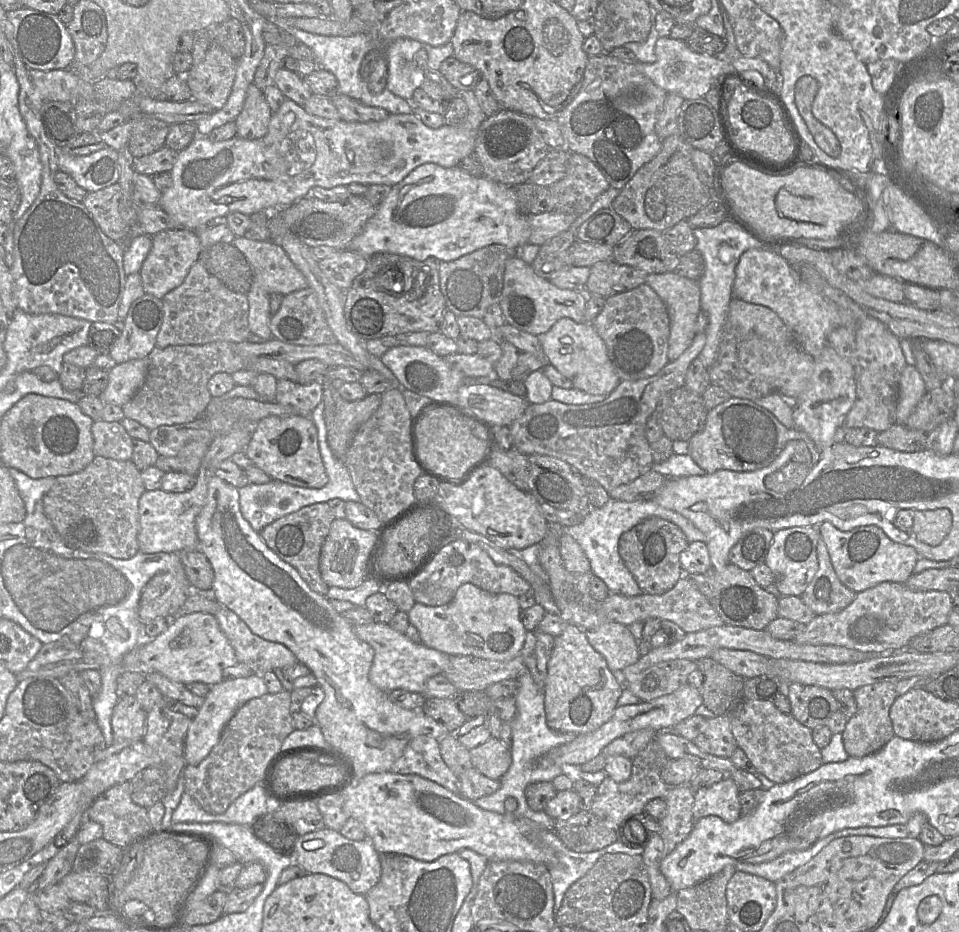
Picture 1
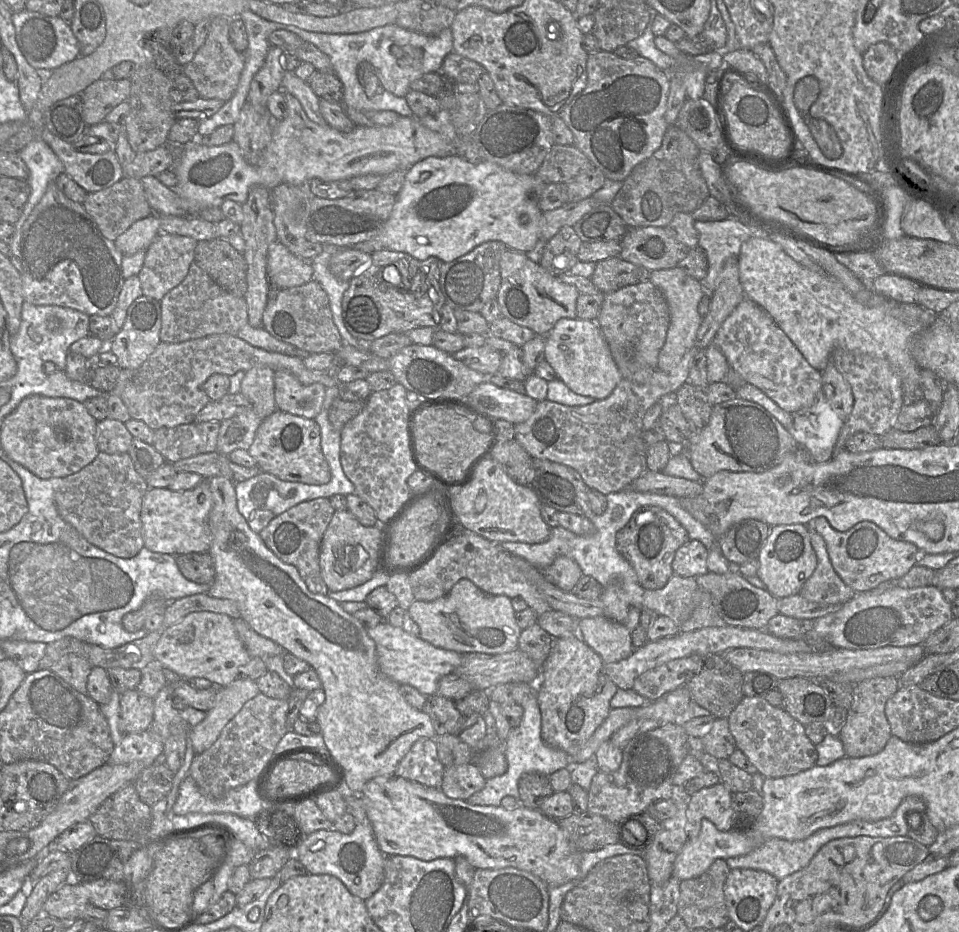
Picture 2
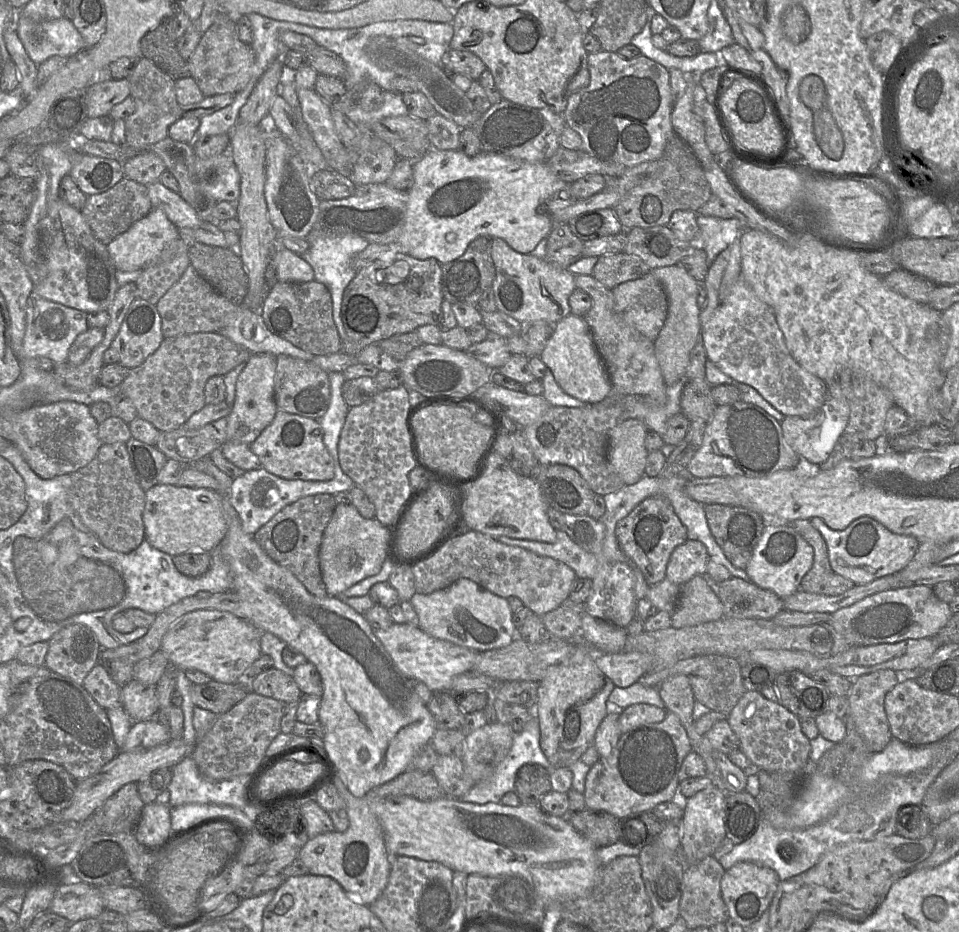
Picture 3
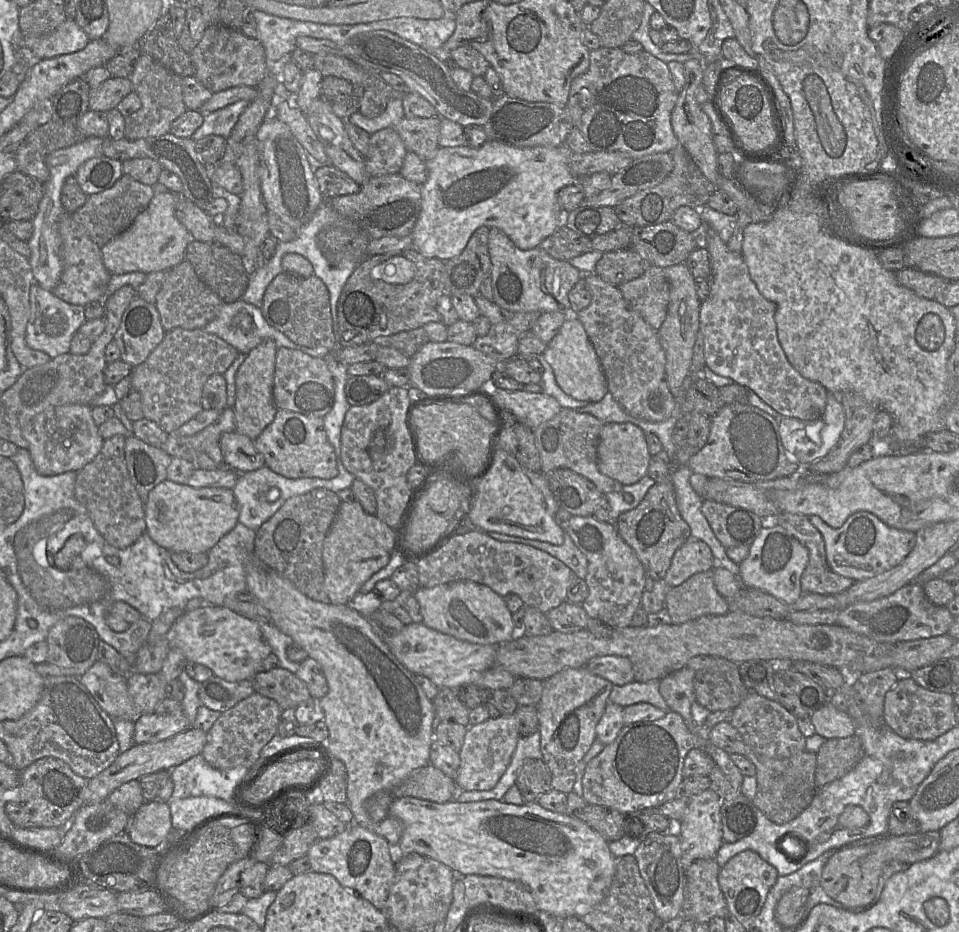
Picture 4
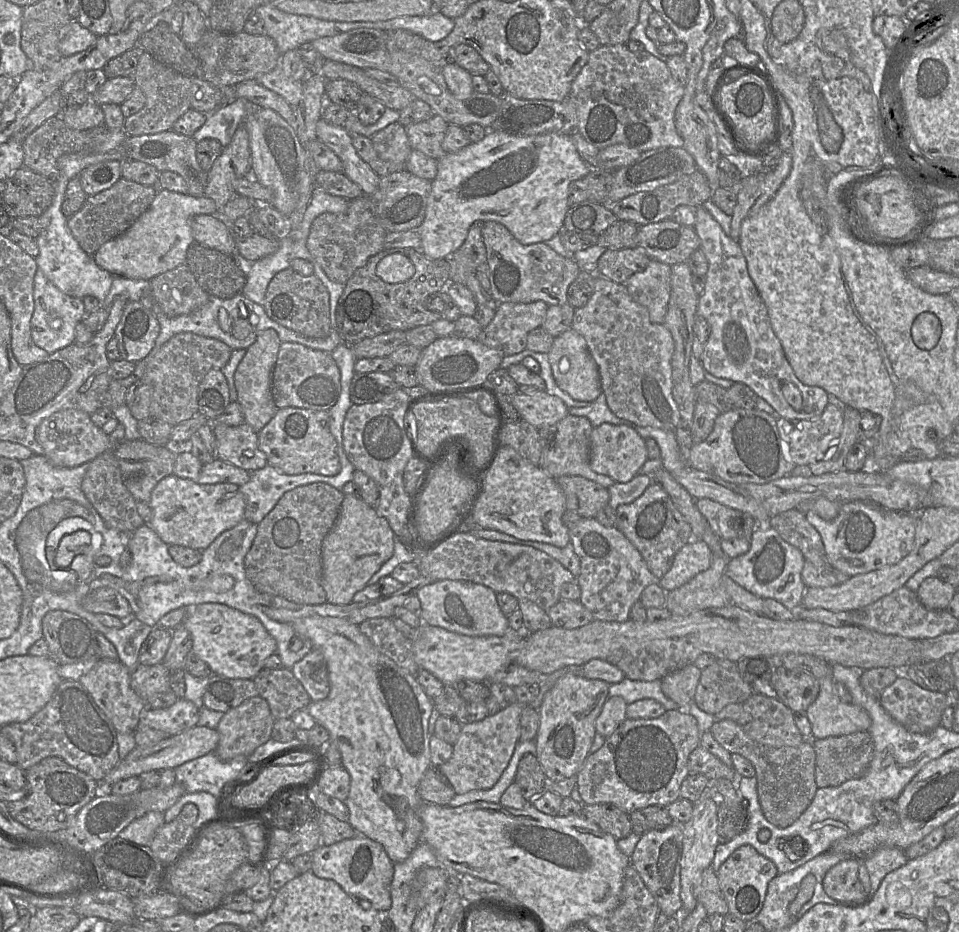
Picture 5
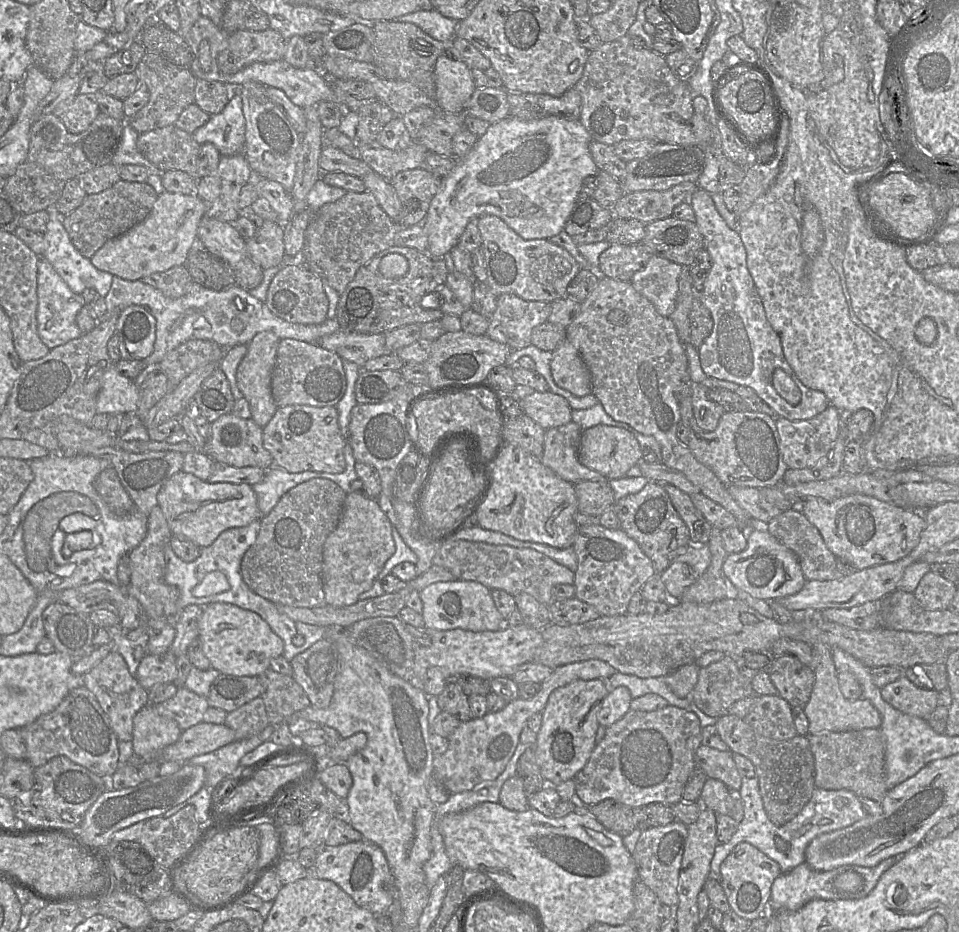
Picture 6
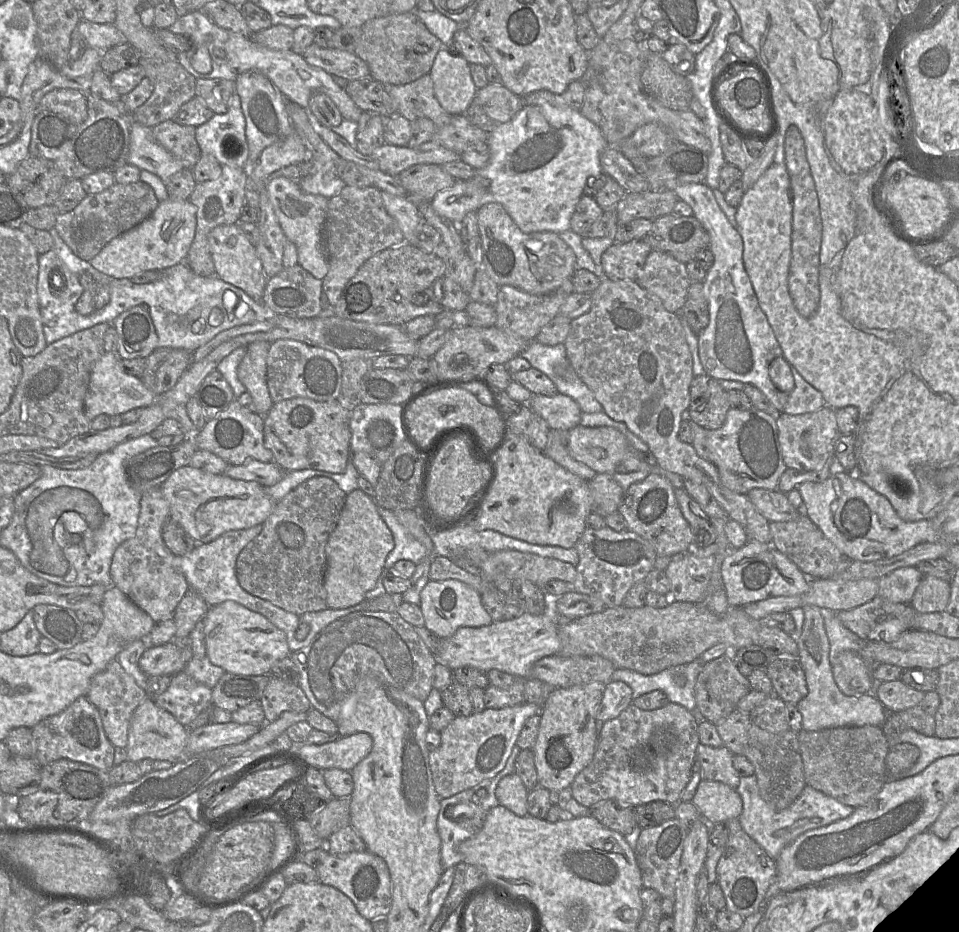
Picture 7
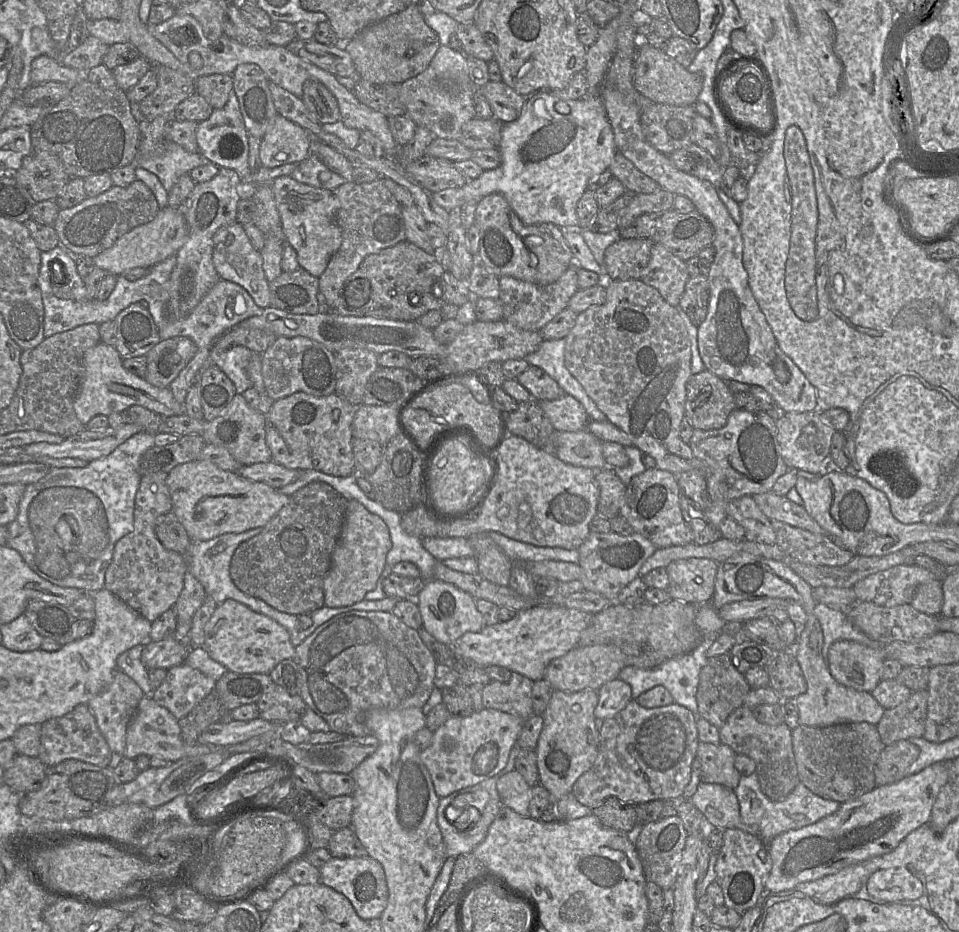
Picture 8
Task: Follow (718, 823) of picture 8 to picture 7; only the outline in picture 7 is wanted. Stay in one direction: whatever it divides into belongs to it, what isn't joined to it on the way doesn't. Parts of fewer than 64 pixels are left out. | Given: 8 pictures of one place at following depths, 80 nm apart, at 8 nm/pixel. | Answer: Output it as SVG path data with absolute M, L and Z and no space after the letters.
M702 779L691 802L710 825L738 818L743 809L736 790L720 781Z

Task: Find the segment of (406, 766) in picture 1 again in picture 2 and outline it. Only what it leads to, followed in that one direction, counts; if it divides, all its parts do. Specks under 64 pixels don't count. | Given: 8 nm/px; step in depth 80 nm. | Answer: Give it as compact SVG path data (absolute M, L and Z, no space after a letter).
M420 738L399 762L394 775L440 789L444 768L433 740Z

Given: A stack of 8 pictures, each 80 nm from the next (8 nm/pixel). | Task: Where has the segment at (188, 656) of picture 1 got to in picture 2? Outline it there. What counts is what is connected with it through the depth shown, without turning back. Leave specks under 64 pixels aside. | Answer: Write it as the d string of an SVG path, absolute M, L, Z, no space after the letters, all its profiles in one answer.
M209 611L193 612L168 627L154 650L154 659L179 678L206 678L216 687L224 687L239 677L239 669L251 656L237 635L233 619Z

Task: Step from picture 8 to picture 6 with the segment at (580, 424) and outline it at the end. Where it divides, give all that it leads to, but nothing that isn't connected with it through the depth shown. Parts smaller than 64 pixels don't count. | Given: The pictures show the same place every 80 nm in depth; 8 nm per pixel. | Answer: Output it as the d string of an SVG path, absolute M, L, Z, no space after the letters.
M535 391L519 400L524 414L538 423L543 429L565 425L572 421L572 408L561 395Z

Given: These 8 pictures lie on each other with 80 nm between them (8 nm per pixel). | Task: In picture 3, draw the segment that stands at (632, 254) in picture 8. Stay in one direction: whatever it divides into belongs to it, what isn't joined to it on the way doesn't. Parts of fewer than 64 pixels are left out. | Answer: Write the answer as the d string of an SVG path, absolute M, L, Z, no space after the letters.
M623 251L599 257L592 276L612 290L622 283L643 278L650 270L641 258Z

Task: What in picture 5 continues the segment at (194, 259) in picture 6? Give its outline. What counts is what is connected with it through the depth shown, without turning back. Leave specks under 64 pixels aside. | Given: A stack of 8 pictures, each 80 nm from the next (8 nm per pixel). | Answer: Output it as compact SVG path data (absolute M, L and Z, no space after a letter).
M195 241L187 250L186 264L210 296L230 299L241 293L246 284L243 261Z

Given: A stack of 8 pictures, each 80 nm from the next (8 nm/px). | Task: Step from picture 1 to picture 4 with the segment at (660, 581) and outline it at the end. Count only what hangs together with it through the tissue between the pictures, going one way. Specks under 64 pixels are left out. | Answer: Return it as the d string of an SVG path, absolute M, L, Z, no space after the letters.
M656 482L634 509L619 515L616 528L622 539L634 550L649 577L663 581L675 551L691 538L689 525L676 505L672 482Z

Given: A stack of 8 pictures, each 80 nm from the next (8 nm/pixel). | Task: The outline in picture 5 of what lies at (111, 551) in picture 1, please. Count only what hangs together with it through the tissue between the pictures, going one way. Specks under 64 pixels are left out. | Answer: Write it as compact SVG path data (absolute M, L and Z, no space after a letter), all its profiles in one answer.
M118 424L109 434L112 450L105 451L88 463L88 468L82 480L81 490L108 528L119 531L134 532L145 521L139 515L135 500L122 480L121 471L113 451L125 440L125 428Z

